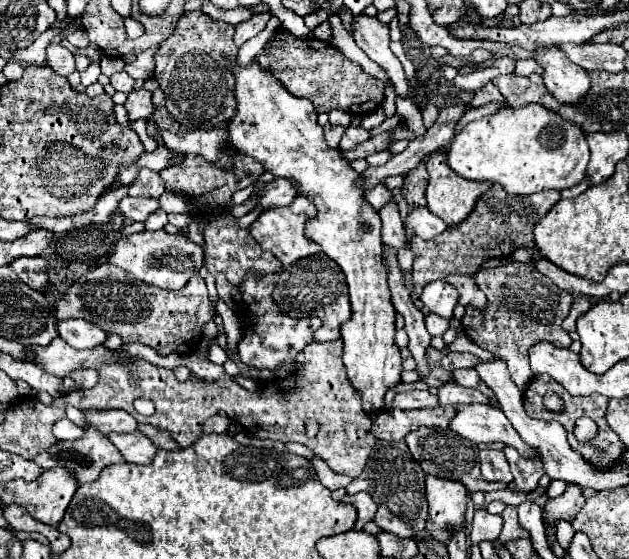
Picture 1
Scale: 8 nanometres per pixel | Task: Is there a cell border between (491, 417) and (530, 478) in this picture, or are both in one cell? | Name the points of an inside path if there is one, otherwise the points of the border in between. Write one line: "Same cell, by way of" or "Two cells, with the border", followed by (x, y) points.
Two cells, with the border (506, 446), (511, 446), (512, 448), (515, 448), (521, 455), (523, 455), (523, 457), (540, 457)

